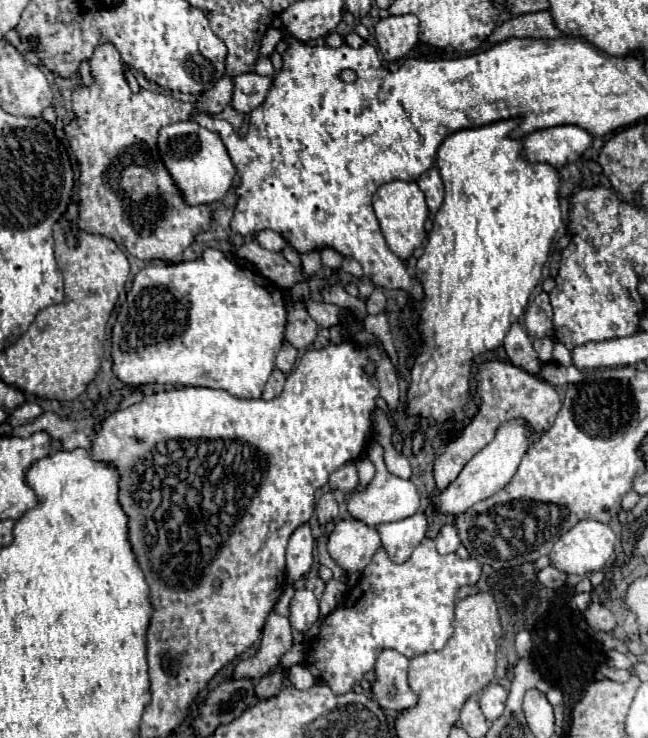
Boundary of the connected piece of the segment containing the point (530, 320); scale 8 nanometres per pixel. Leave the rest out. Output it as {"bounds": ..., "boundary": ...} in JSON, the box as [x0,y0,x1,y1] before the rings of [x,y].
{"bounds":[526,292,552,338],"boundary":[[[540,292],[532,304],[526,310],[526,328],[530,336],[542,338],[542,336],[552,336],[552,306],[548,300],[546,292]]]}

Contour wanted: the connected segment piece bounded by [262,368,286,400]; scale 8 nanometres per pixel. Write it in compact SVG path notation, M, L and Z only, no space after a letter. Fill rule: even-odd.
M276 368L276 370L270 374L270 380L266 382L266 388L264 388L262 398L264 398L264 400L276 398L276 396L282 392L282 388L284 388L284 380L286 380L286 376Z

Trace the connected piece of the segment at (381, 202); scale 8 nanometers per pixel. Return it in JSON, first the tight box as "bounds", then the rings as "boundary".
{"bounds":[372,182,428,260],"boundary":[[[388,182],[384,186],[380,186],[372,198],[372,208],[374,214],[380,222],[380,230],[382,236],[388,244],[388,248],[402,260],[406,260],[408,256],[412,256],[412,252],[422,246],[424,240],[424,222],[428,218],[428,208],[426,208],[426,200],[424,194],[420,192],[416,182]]]}

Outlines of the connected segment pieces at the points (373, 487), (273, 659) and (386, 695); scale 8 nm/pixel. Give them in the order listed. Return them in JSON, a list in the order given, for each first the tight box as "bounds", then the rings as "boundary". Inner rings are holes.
[{"bounds":[346,440,420,528],"boundary":[[[372,440],[368,444],[368,448],[366,448],[366,454],[374,462],[374,466],[376,466],[376,476],[364,490],[354,492],[348,498],[346,506],[348,506],[348,512],[352,514],[352,518],[356,518],[356,520],[376,528],[376,526],[380,526],[384,522],[396,522],[396,520],[404,520],[404,518],[416,514],[416,510],[420,506],[420,496],[418,496],[416,486],[410,480],[402,480],[402,478],[398,478],[398,476],[394,476],[394,474],[390,474],[386,470],[384,456],[382,456],[382,446],[378,442]]]},{"bounds":[234,612,292,680],"boundary":[[[272,612],[266,620],[262,632],[262,644],[256,656],[240,660],[234,666],[234,678],[250,678],[260,680],[266,676],[274,666],[278,666],[284,652],[292,648],[292,628],[284,616]]]},{"bounds":[372,650,416,712],"boundary":[[[382,650],[376,662],[376,684],[372,694],[382,708],[402,712],[416,704],[416,694],[408,688],[410,660],[396,650]]]}]

